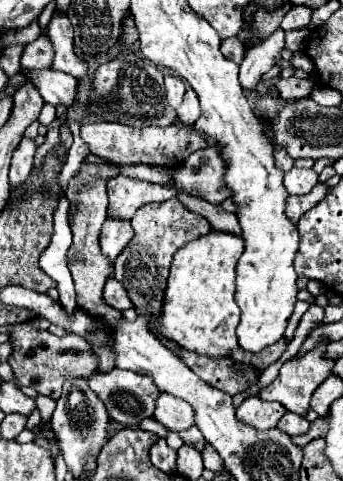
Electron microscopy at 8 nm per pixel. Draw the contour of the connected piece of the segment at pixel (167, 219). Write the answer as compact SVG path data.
M171 198L161 204L145 204L131 218L131 226L135 230L135 236L115 260L113 276L123 284L123 288L131 296L137 316L143 316L151 326L159 318L159 312L163 306L163 292L167 286L169 264L173 260L175 250L179 250L185 242L207 234L211 226L203 216L183 208L183 204L177 198Z

